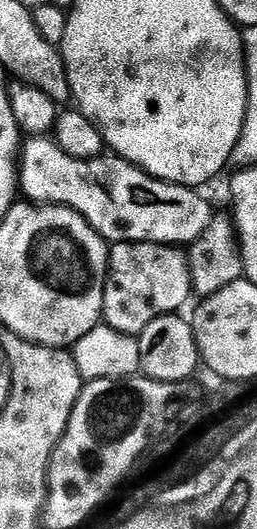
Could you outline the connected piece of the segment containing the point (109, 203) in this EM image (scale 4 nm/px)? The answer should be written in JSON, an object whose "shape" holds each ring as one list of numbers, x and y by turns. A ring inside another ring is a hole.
{"shape":[[33,136,19,150,19,190,25,194,30,203,48,204,50,206,66,206,82,214,106,242,158,242,161,246,188,247,189,243,209,227,215,217,215,211,209,207,204,193,187,186,176,186,173,182,161,182,131,166,123,158,102,156,92,158,90,162,75,160,59,148,52,137]]}

